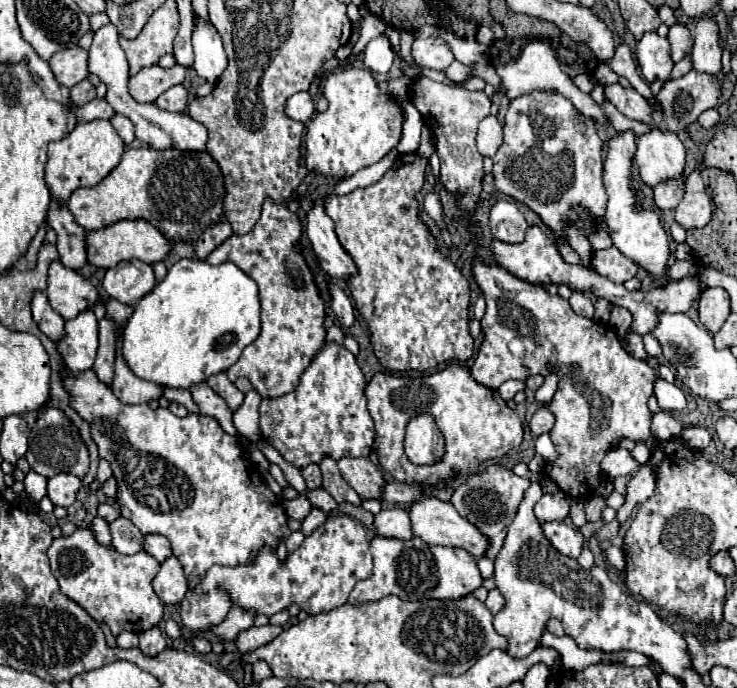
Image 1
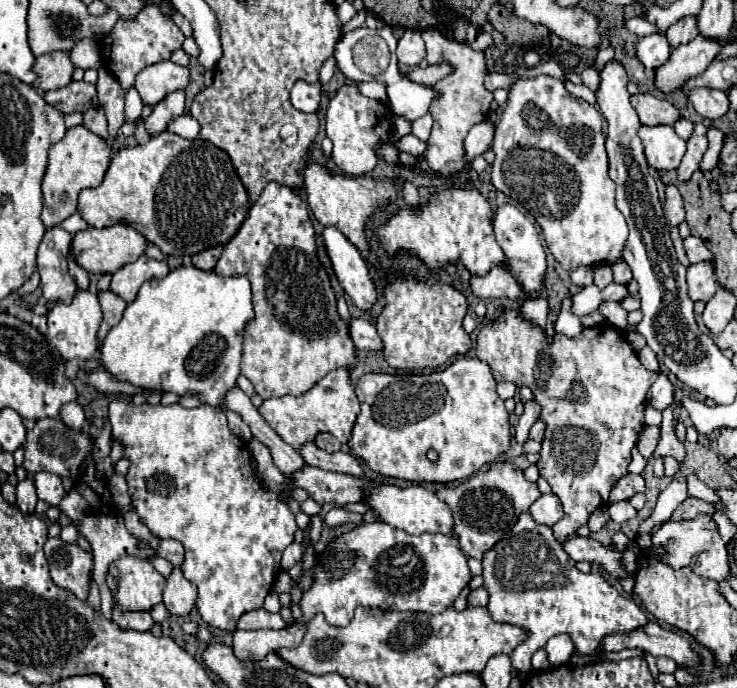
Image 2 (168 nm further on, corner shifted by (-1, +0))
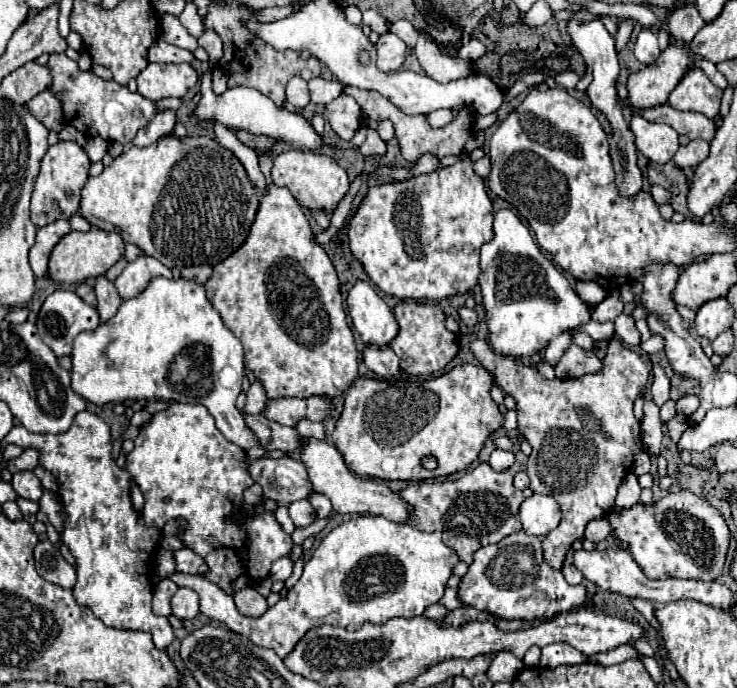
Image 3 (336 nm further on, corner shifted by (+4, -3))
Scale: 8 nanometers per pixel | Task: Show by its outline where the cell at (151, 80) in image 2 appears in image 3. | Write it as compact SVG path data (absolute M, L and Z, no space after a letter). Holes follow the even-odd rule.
M149 63L137 77L139 91L147 99L183 97L197 83L197 71L189 63Z

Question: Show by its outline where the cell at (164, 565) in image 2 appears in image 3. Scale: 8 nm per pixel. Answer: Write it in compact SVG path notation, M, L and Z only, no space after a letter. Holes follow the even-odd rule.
M363 515L357 519L349 519L335 527L315 549L311 559L303 567L301 579L295 583L293 589L289 589L287 597L281 597L273 607L269 607L259 617L243 615L229 593L225 593L219 585L211 583L209 579L201 575L185 575L185 573L173 573L171 579L179 587L189 587L197 591L201 597L201 613L209 619L215 619L223 625L227 625L231 631L237 631L245 637L249 637L253 643L265 649L273 649L281 659L285 659L299 639L313 627L321 625L335 625L349 631L357 631L365 621L373 623L385 623L385 619L393 617L419 617L423 615L425 607L437 603L443 597L443 589L447 585L447 579L453 573L453 567L457 565L457 553L447 547L441 541L441 533L423 533L415 527L409 527L405 523L393 523L383 515Z

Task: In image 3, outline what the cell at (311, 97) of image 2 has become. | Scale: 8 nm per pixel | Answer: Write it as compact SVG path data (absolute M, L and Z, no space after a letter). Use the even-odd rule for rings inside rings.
M293 77L287 83L287 103L297 107L297 109L303 109L309 103L309 89L307 89L307 81L305 79Z

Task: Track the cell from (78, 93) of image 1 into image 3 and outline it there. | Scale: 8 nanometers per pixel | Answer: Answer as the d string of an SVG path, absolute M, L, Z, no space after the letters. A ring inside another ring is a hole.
M43 91L35 95L27 105L29 113L41 121L49 131L61 131L63 129L63 115L61 115L61 103L53 97L51 91Z

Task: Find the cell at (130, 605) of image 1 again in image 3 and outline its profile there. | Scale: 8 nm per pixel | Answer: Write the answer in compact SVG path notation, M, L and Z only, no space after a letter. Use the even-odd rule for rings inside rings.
M39 541L33 549L35 557L35 569L37 573L55 585L61 585L65 589L71 589L75 583L75 567L71 567L59 553L55 545L49 541Z

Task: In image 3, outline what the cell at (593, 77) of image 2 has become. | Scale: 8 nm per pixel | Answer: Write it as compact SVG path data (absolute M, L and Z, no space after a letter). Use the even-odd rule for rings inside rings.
M563 71L563 73L555 75L555 81L557 81L557 85L561 85L561 87L571 91L571 89L575 89L575 85L579 81L579 75L573 73L573 71Z

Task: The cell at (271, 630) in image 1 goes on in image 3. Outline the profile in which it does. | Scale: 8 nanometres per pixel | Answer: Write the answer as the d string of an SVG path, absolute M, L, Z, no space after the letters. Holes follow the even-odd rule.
M253 587L239 589L237 593L233 593L233 599L237 603L237 609L245 611L245 615L261 615L261 611L265 611L267 607L265 597L259 595Z

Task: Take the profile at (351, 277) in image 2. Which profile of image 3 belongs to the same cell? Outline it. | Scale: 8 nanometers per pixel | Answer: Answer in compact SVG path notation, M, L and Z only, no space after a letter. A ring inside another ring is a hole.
M357 281L347 297L349 315L361 341L369 347L389 347L399 335L399 323L373 285Z

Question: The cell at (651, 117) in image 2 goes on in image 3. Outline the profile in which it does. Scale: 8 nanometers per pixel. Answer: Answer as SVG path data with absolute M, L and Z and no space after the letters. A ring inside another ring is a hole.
M657 105L657 107L635 111L635 113L645 115L645 119L649 121L669 123L679 135L687 135L689 139L711 141L717 131L717 125L713 119L707 119L705 115L695 111L677 111L669 105Z

